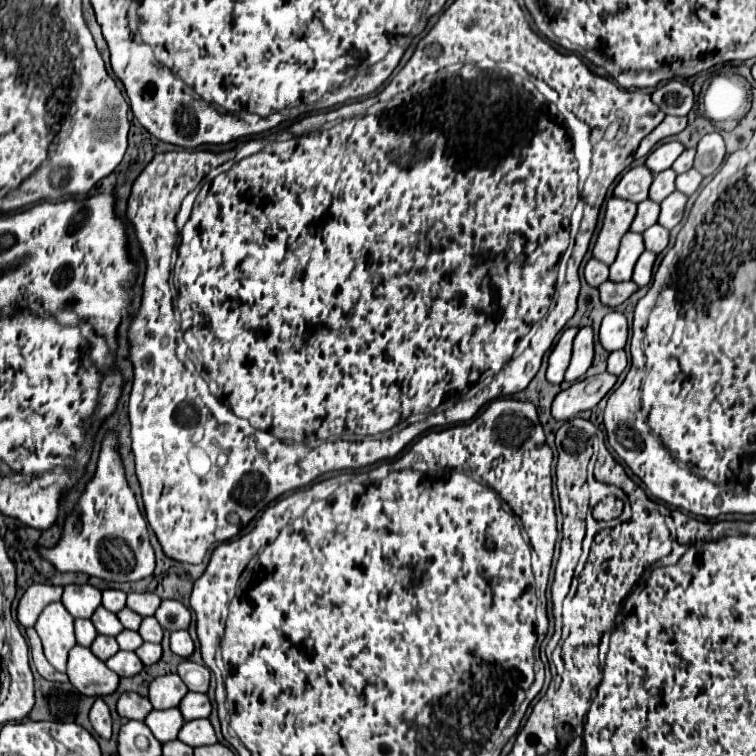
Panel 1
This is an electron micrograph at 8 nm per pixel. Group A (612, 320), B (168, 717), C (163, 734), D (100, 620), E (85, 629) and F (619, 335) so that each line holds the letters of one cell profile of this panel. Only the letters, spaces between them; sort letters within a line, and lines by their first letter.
A F
B C
D
E

